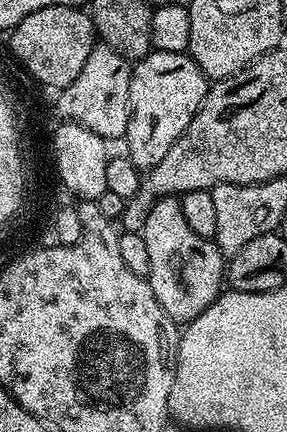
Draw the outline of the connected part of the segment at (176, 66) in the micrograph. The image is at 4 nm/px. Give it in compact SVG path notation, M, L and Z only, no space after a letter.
M152 50L133 65L130 80L132 111L126 135L126 154L133 164L141 168L159 164L162 156L170 152L174 140L178 140L178 136L186 132L190 120L194 120L202 100L208 94L209 85L209 79L186 52Z

